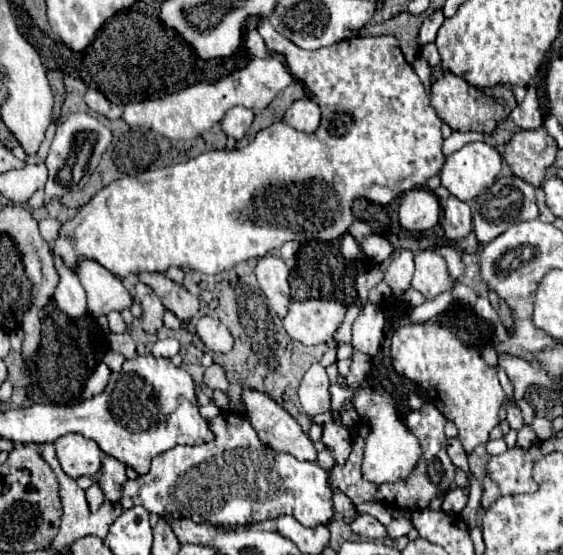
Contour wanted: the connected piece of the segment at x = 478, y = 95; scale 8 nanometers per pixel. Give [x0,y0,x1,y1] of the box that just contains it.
[431,71,515,133]

